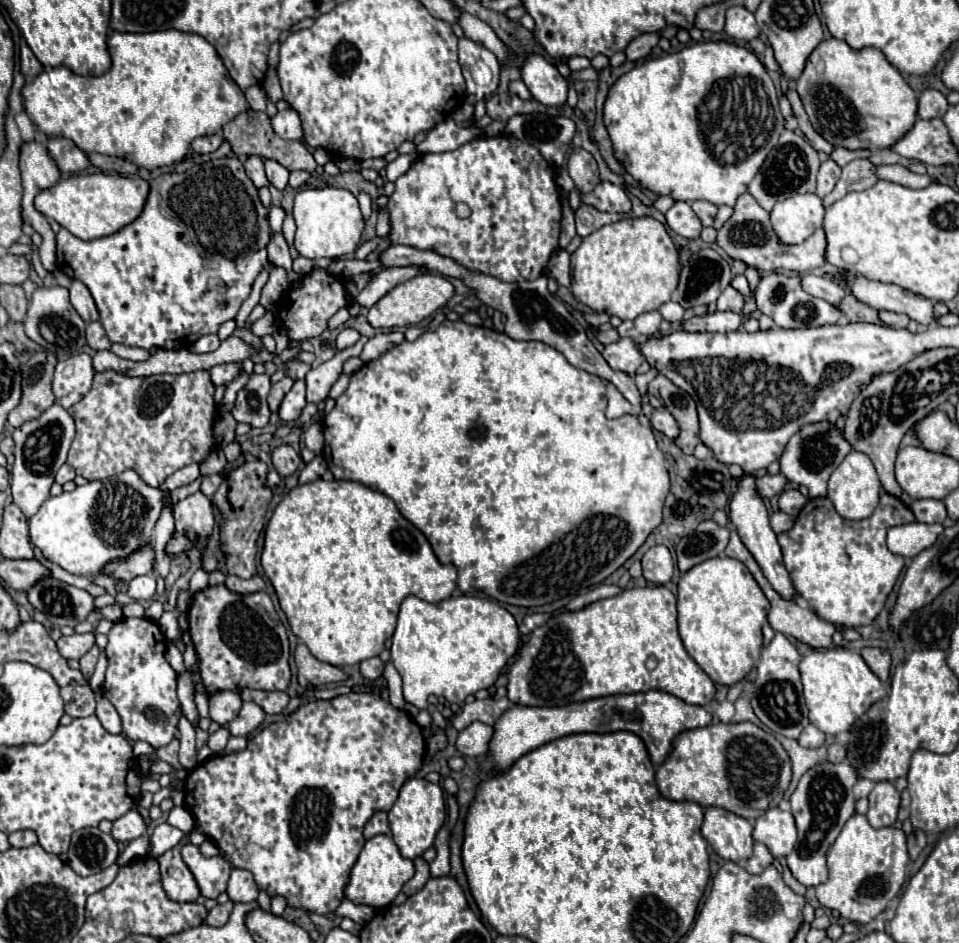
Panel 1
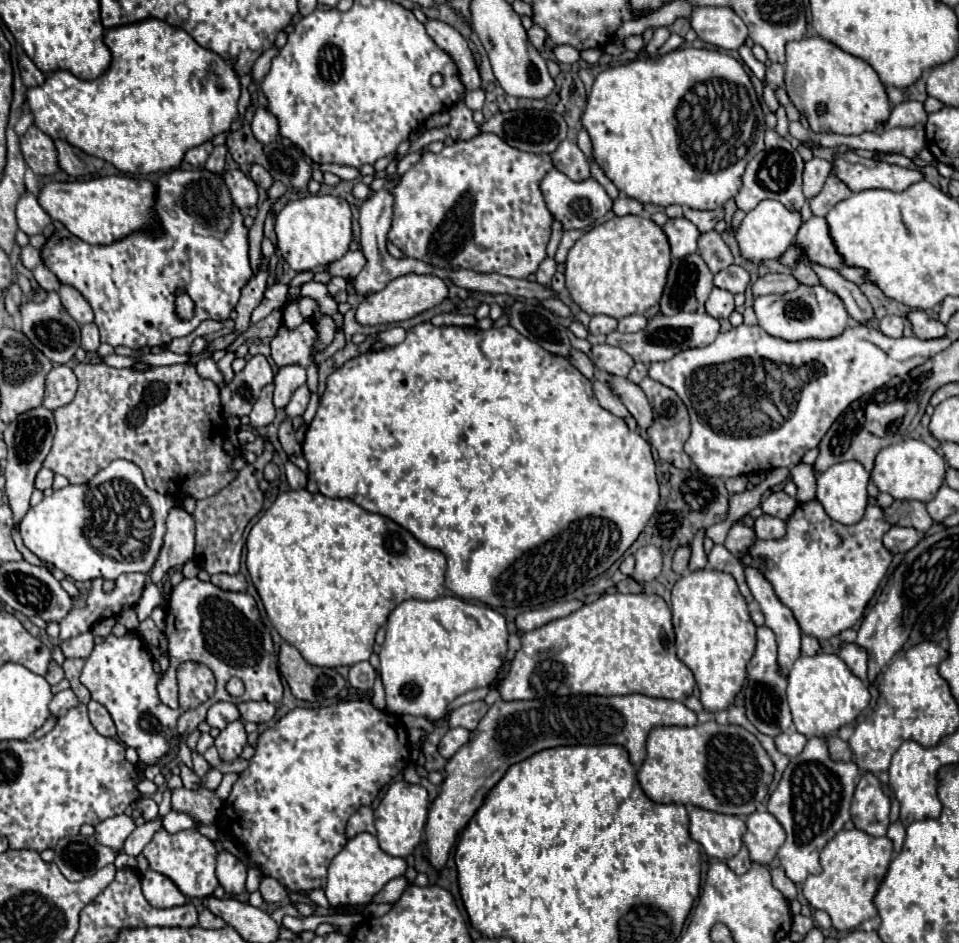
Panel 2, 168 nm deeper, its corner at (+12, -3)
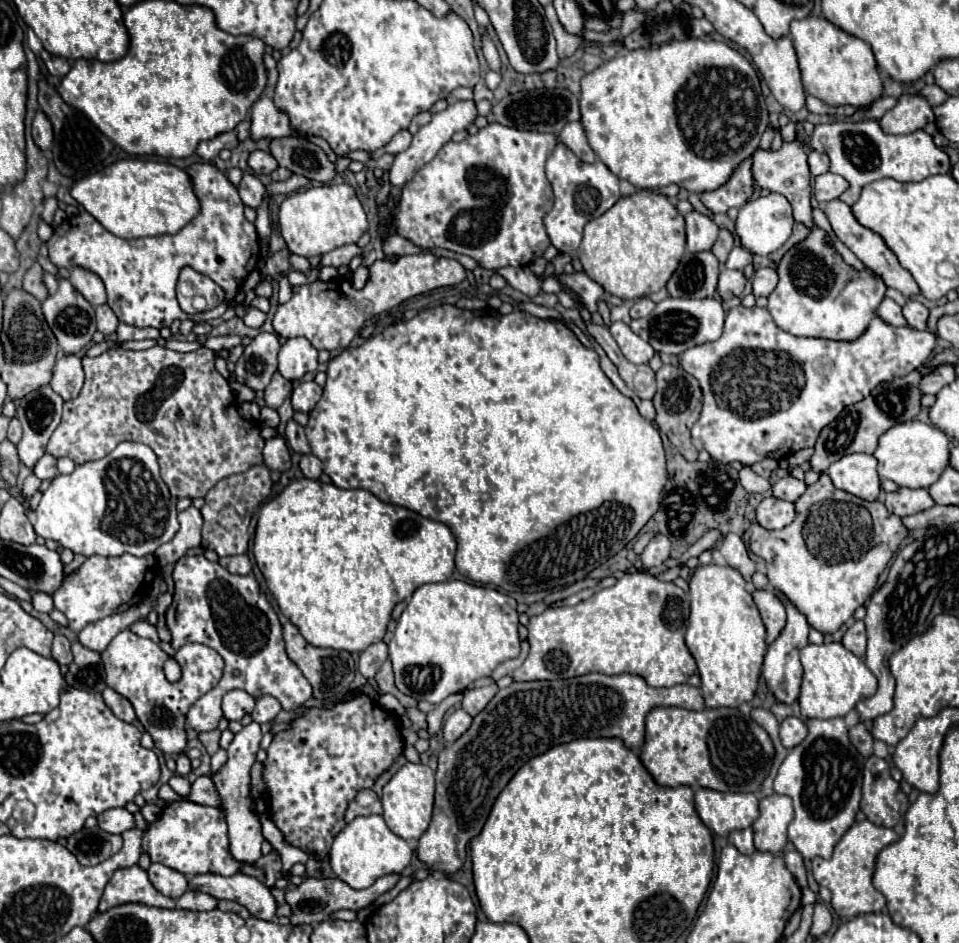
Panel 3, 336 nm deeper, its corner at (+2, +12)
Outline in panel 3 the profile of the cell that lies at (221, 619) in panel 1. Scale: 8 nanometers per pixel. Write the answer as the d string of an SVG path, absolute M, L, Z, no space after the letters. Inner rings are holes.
M184 555L174 565L172 579L174 601L164 615L166 627L172 635L170 645L180 649L186 643L202 643L216 649L226 663L220 685L204 693L186 715L188 725L196 733L218 727L218 721L222 719L222 697L232 689L244 689L252 697L272 695L280 701L284 711L294 711L312 697L308 679L284 651L278 615L252 575L232 575L220 563L208 561L204 555ZM234 669L240 671L240 677L232 675Z

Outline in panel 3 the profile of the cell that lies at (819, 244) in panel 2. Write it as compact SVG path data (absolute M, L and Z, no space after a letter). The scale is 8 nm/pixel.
M836 199L836 201L830 201L830 203L824 207L824 211L826 211L828 219L830 219L830 225L832 225L836 237L838 237L844 245L848 245L848 247L852 249L852 253L854 253L866 267L870 267L872 271L876 271L876 273L884 279L884 283L886 283L888 287L898 289L904 297L914 297L914 295L920 293L918 283L916 283L914 277L898 263L898 257L888 249L888 245L884 243L884 239L882 239L878 233L874 233L872 229L860 225L858 219L854 217L850 205L846 205L846 203L842 203L840 199Z

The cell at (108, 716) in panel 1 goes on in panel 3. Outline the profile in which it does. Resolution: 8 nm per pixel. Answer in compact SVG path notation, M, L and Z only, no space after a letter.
M106 689L106 691L102 693L102 697L104 697L104 703L112 709L112 713L114 713L118 719L122 719L122 721L126 721L126 723L132 723L132 721L136 719L136 713L134 713L132 703L130 703L126 697L122 697L120 693L116 693L114 689Z

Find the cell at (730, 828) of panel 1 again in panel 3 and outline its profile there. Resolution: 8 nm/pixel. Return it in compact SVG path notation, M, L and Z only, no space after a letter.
M698 789L694 805L704 825L716 835L748 829L758 819L758 797L754 793L720 793Z

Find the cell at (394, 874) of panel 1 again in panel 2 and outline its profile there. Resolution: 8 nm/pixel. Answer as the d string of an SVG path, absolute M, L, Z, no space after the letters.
M358 834L352 840L348 840L346 848L334 856L334 860L328 866L328 886L326 886L326 898L328 902L336 906L364 906L370 904L372 898L384 888L386 882L390 882L396 876L402 876L406 872L404 858L396 858L386 854L380 846L376 836L372 834Z

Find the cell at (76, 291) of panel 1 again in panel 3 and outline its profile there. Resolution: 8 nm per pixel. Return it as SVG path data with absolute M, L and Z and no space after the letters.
M74 267L70 271L70 281L80 293L84 293L84 299L90 301L94 307L106 303L104 283L96 273L92 273L92 271L84 269L84 267Z

